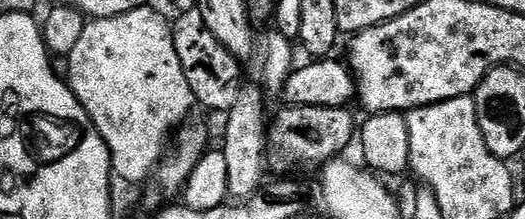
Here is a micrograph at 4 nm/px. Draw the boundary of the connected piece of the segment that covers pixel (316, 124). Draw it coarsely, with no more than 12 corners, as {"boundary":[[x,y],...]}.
{"boundary":[[281,106],[267,164],[316,169],[355,140],[348,107]]}

